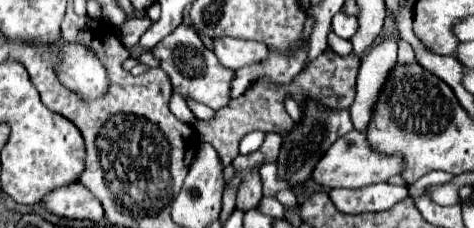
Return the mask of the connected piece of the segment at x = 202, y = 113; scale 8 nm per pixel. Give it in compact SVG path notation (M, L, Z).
M187 99L186 103L190 107L197 119L210 120L215 114L214 110L210 109L209 107L203 104L196 103L191 99Z

